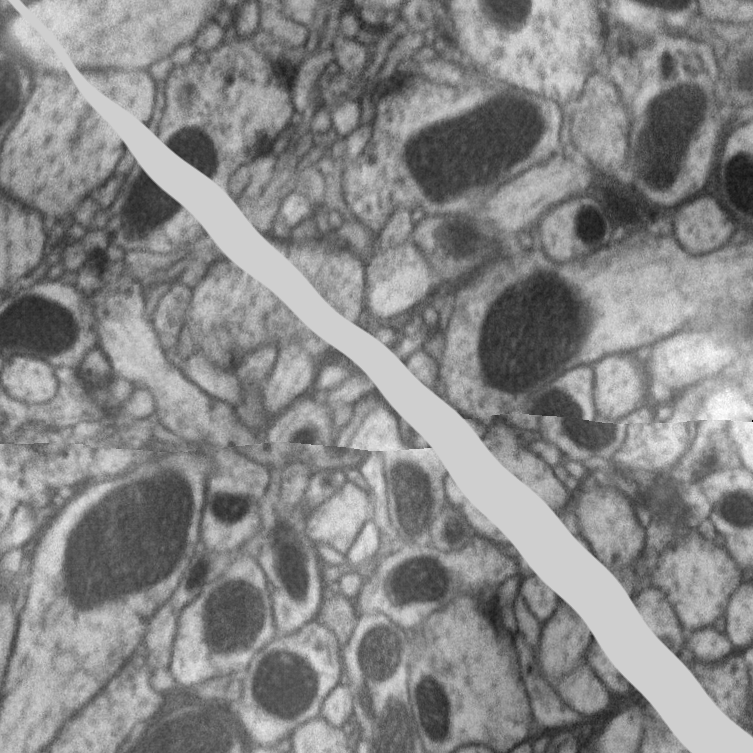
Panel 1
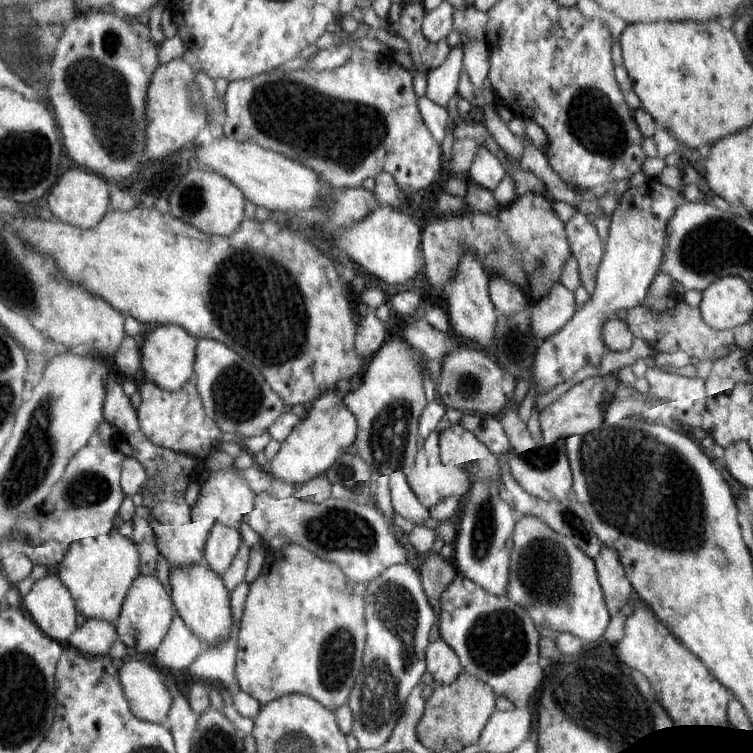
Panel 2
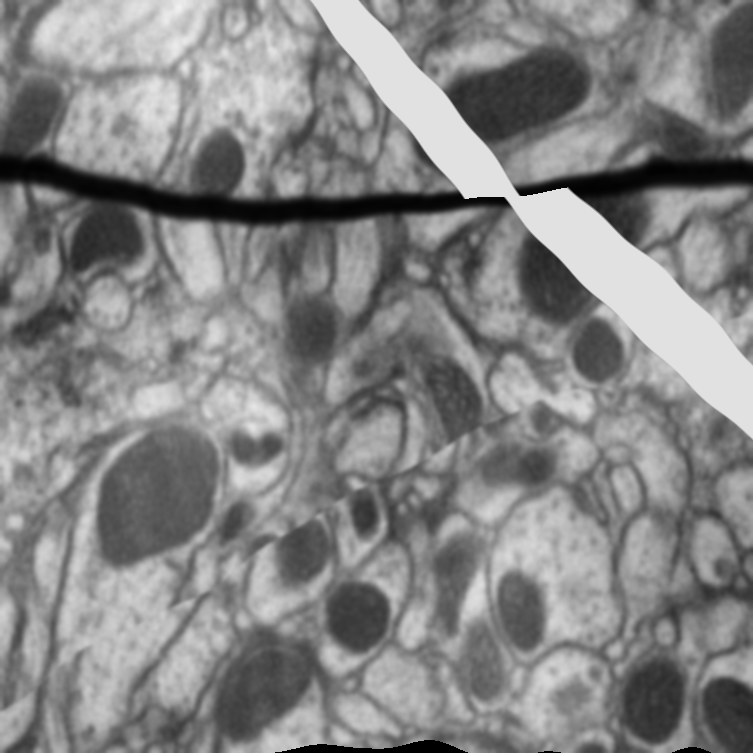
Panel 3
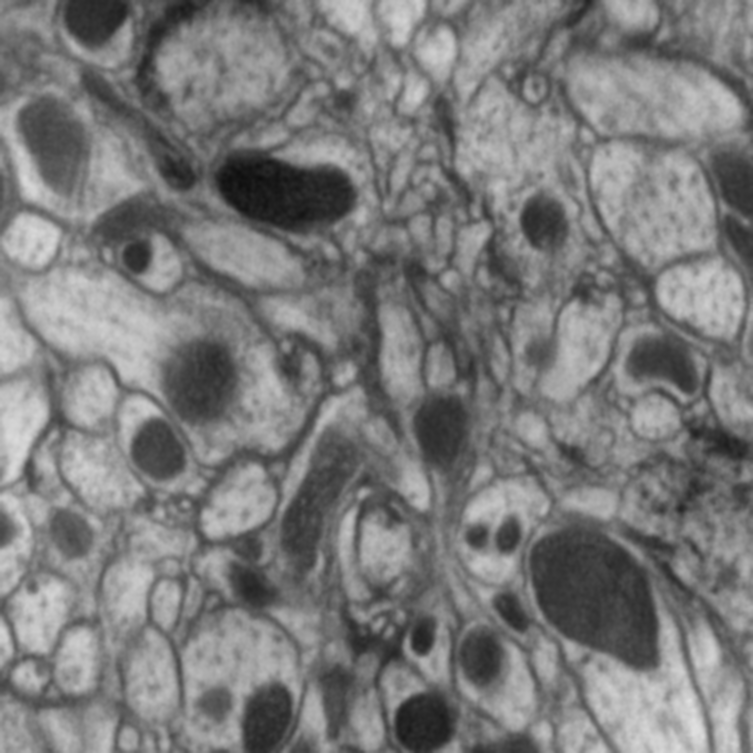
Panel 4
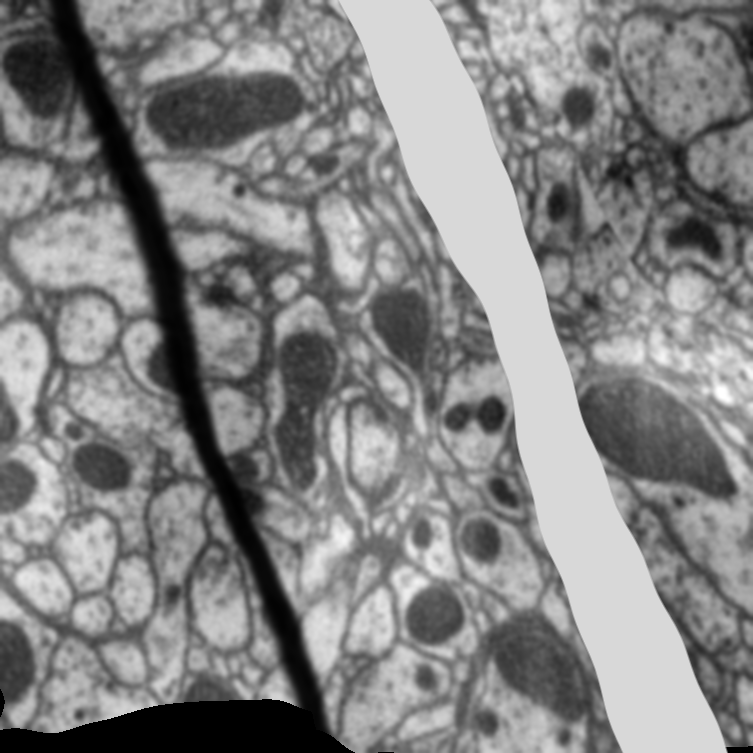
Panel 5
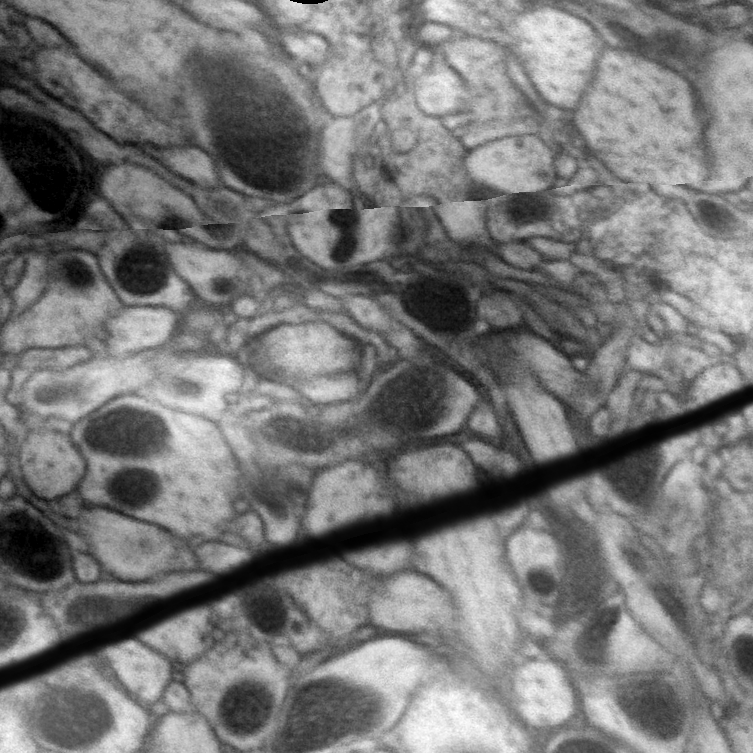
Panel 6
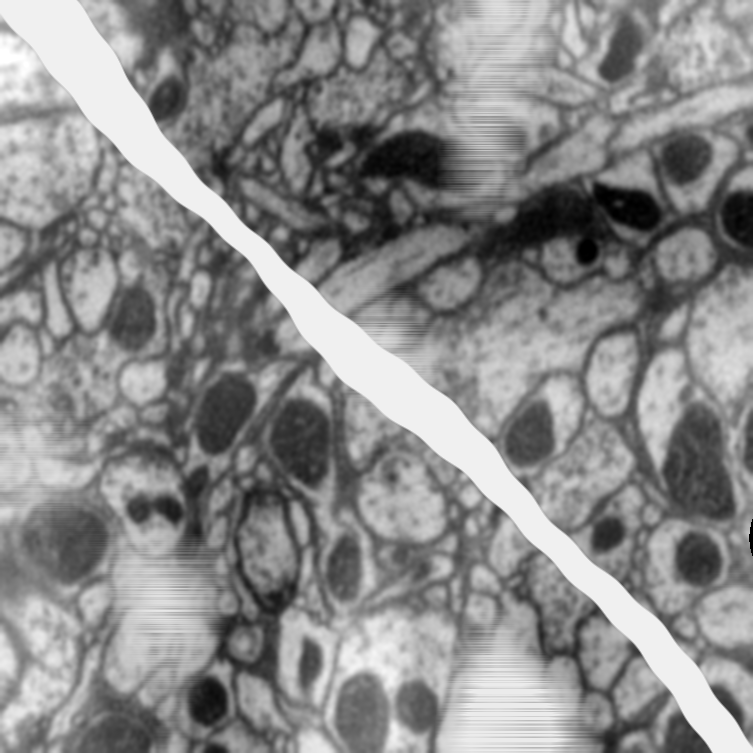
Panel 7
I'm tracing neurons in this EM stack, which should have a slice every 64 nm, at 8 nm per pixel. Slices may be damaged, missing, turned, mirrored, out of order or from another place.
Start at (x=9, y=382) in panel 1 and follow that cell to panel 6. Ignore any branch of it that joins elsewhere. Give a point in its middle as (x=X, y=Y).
(x=439, y=92)

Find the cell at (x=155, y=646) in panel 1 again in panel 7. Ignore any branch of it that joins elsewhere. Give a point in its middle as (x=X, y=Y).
(x=93, y=604)

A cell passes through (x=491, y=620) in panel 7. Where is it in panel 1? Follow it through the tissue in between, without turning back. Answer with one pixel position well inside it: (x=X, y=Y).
(x=539, y=591)

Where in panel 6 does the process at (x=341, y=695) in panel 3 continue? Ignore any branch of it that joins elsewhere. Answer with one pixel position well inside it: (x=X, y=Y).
(x=31, y=284)

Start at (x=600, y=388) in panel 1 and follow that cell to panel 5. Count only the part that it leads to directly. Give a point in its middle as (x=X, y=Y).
(x=87, y=329)

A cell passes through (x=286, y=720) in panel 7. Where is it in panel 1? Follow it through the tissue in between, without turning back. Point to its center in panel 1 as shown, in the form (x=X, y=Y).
(x=336, y=709)

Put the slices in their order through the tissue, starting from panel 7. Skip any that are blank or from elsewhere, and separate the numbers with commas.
7, 6, 5, 4, 3, 2, 1

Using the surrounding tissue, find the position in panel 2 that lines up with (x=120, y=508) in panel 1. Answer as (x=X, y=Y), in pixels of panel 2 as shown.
(x=648, y=452)

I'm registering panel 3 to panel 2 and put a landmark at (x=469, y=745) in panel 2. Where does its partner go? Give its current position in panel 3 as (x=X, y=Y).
(x=390, y=722)

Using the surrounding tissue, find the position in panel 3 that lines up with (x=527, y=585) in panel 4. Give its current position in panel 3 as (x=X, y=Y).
(x=222, y=493)

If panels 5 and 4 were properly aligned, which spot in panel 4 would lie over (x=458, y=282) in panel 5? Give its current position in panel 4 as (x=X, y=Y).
(x=496, y=397)

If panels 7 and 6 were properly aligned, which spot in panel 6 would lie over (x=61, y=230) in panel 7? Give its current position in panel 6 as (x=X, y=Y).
(x=572, y=143)

